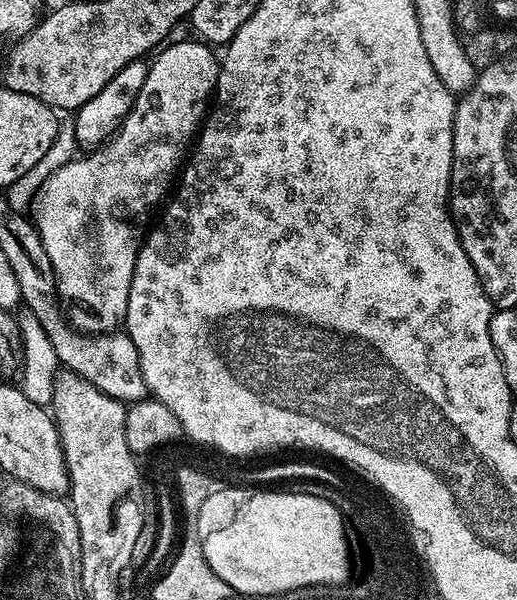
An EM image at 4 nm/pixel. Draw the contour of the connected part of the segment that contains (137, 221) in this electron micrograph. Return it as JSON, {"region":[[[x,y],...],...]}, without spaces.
{"region":[[[200,40],[192,41],[193,42],[170,41],[168,45],[156,55],[158,58],[155,60],[152,59],[152,61],[149,62],[147,80],[143,83],[143,88],[139,88],[139,96],[135,100],[135,104],[131,108],[129,115],[121,122],[121,126],[118,128],[116,134],[114,134],[108,142],[103,142],[100,146],[90,149],[88,153],[86,153],[89,154],[86,158],[77,158],[74,162],[63,163],[54,174],[49,174],[42,180],[41,187],[33,194],[33,214],[31,213],[31,221],[33,225],[36,226],[39,236],[43,240],[43,249],[47,252],[47,260],[51,260],[57,297],[66,307],[68,307],[67,305],[73,306],[74,319],[72,318],[71,325],[74,330],[80,332],[82,335],[96,336],[99,334],[112,334],[124,323],[125,313],[127,312],[127,300],[129,299],[129,289],[131,288],[131,280],[133,279],[135,264],[137,263],[137,253],[141,251],[141,244],[147,237],[147,227],[150,225],[149,213],[151,213],[157,205],[160,207],[162,203],[166,201],[167,195],[170,193],[171,187],[174,185],[183,163],[186,161],[187,151],[194,145],[195,139],[198,137],[199,131],[207,117],[207,111],[210,109],[211,99],[214,97],[217,89],[219,58],[218,55],[213,55],[216,53],[214,53],[206,43]]]}

